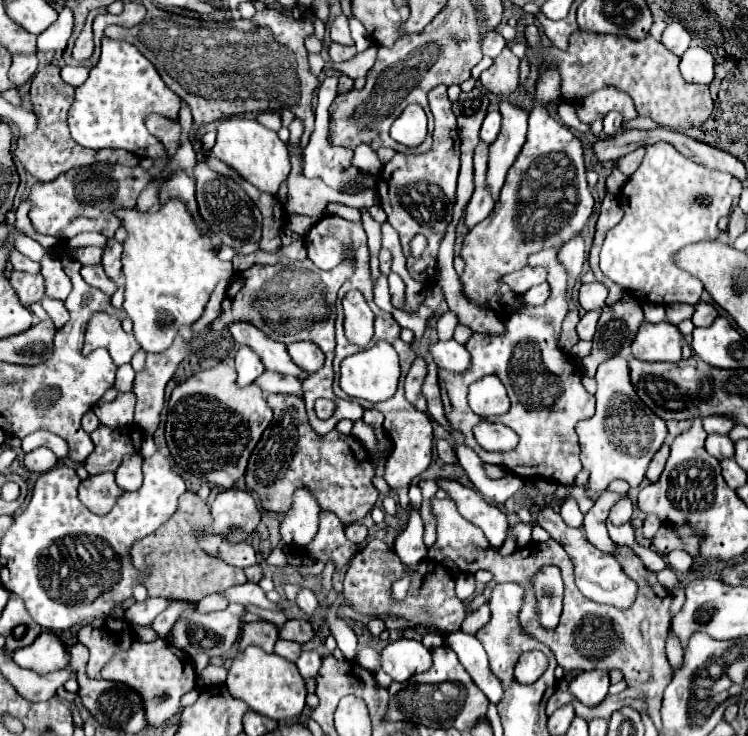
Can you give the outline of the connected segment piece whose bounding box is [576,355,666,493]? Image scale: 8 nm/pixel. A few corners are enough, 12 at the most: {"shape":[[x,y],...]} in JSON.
{"shape":[[600,363],[596,413],[576,425],[588,487],[638,487],[666,423]]}

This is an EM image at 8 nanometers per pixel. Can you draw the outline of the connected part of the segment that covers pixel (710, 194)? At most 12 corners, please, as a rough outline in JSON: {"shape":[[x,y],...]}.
{"shape":[[668,143],[620,193],[602,273],[640,301],[690,303],[674,257],[714,239],[732,175]]}

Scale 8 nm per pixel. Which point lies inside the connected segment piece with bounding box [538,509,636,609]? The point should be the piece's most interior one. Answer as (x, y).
(599, 576)

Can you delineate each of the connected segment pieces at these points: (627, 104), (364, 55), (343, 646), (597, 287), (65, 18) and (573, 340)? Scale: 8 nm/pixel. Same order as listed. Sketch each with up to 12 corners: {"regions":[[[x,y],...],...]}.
{"regions":[[[614,87],[576,101],[576,115],[592,123],[610,111],[636,117],[628,93]],[[376,47],[356,53],[332,69],[348,77],[366,77],[376,61]],[[332,607],[324,609],[330,633],[346,659],[356,657],[358,639]],[[598,281],[580,287],[586,311],[606,305],[608,289]],[[72,11],[38,35],[38,51],[64,51],[72,35]],[[572,305],[568,319],[564,319],[560,349],[570,349],[580,341],[576,325],[580,321]]]}

